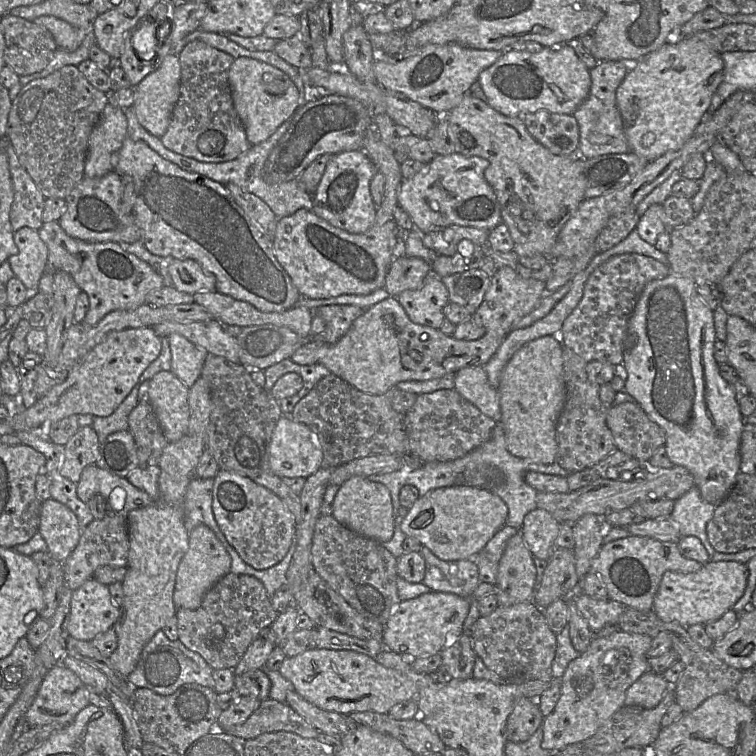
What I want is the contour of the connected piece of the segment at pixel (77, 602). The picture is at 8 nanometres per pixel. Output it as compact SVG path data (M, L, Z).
M91 578L72 591L67 629L78 640L92 641L112 628L121 614L108 585Z

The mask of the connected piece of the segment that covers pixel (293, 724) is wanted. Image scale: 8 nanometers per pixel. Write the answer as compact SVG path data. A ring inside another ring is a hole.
M267 698L242 724L235 725L226 732L245 740L267 732L288 731L306 738L317 738L317 730L286 702Z

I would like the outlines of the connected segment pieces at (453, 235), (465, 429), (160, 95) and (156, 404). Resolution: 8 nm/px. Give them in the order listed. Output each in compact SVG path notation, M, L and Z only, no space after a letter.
M451 225L438 228L423 234L423 243L439 255L452 256L458 252L458 245L463 240L469 240L479 247L488 246L490 230L475 227Z
M438 390L419 394L412 408L405 413L405 429L409 454L424 461L451 461L461 458L487 442L496 422L463 398L456 390Z
M168 53L155 71L144 77L135 87L134 108L140 125L152 135L160 138L170 124L172 112L180 96L181 66L179 57Z
M161 371L149 380L149 403L166 440L181 439L188 430L189 388L172 371Z

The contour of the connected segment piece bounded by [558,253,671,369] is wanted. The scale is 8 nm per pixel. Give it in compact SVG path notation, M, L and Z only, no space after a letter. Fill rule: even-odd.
M625 253L609 258L589 276L579 304L564 321L558 334L562 345L573 350L587 363L601 361L621 369L624 351L628 347L628 321L643 289L649 282L670 274L669 266L642 254Z

